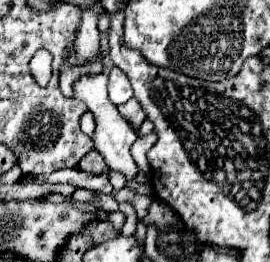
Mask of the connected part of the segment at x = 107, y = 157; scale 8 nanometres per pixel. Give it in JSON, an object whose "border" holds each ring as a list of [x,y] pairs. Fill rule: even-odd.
{"border":[[[94,75],[94,77],[82,77],[76,85],[74,85],[74,99],[80,99],[88,105],[88,109],[94,113],[96,117],[96,133],[92,137],[94,141],[94,149],[104,157],[104,161],[108,163],[110,169],[116,169],[120,173],[124,173],[124,177],[128,181],[136,179],[138,175],[138,167],[130,155],[130,145],[136,141],[136,135],[132,131],[132,127],[128,125],[128,121],[118,113],[118,109],[112,105],[112,101],[108,99],[108,75]]]}

